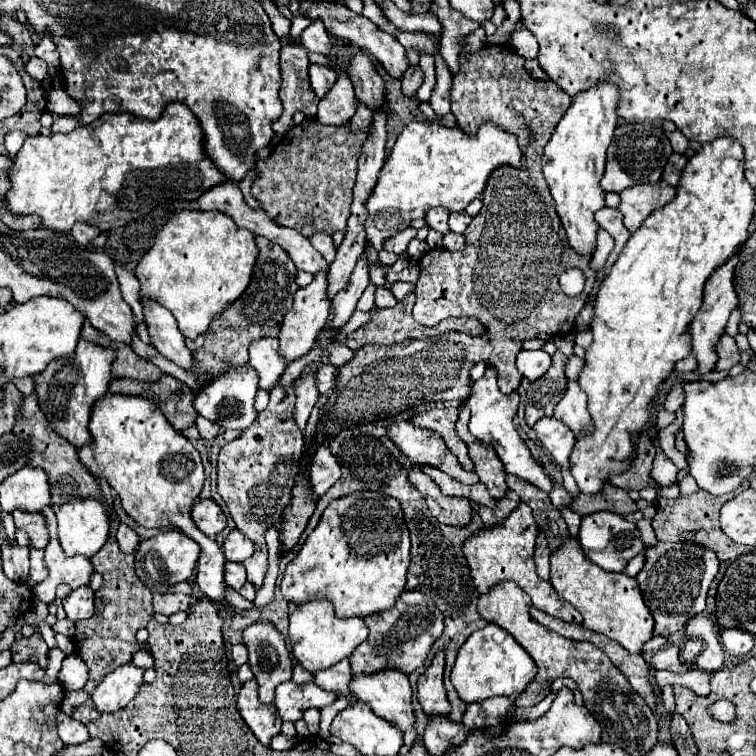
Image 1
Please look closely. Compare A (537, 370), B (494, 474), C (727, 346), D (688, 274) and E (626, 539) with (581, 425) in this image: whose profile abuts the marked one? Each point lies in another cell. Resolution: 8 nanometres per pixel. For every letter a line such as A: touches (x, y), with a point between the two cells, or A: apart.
A: apart
B: apart
C: apart
D: touches (587, 409)
E: apart

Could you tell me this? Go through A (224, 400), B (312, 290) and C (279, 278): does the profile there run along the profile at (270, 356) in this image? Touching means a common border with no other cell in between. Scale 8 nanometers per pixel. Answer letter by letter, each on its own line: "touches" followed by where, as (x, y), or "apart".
A: touches (256, 374)
B: touches (280, 352)
C: touches (256, 340)

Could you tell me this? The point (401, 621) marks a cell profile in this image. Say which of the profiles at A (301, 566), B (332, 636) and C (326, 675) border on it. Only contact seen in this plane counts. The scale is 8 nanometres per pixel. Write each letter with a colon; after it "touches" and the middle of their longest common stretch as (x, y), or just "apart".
A: touches (385, 609)
B: touches (365, 637)
C: touches (350, 667)

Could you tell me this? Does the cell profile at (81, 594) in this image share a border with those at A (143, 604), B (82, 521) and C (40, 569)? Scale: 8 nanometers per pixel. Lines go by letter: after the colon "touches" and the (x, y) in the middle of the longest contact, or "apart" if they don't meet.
A: touches (93, 611)
B: apart
C: apart

